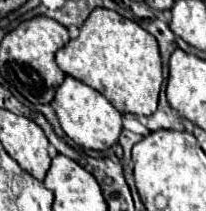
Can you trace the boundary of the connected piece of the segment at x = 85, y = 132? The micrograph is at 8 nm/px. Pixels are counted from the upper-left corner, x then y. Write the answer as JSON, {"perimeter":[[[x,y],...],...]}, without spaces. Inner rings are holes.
{"perimeter":[[[67,75],[65,81],[61,83],[61,87],[57,89],[51,105],[57,113],[57,119],[65,131],[65,135],[69,139],[73,139],[77,145],[81,145],[85,149],[93,149],[93,151],[105,151],[117,143],[117,137],[123,129],[121,113],[99,91],[85,85],[83,81]]]}

